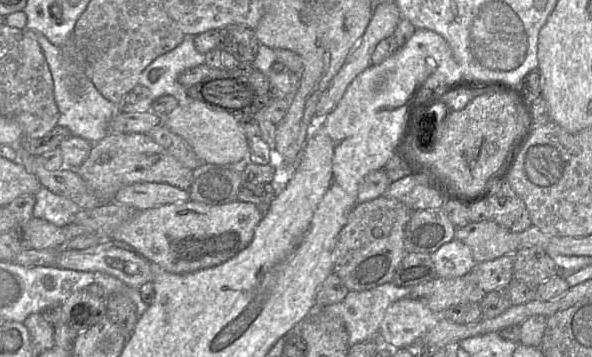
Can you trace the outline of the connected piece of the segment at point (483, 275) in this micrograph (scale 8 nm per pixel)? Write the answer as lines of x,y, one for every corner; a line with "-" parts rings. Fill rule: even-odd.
503,255
490,261
475,263
470,272
484,293
505,290
513,275
513,256

